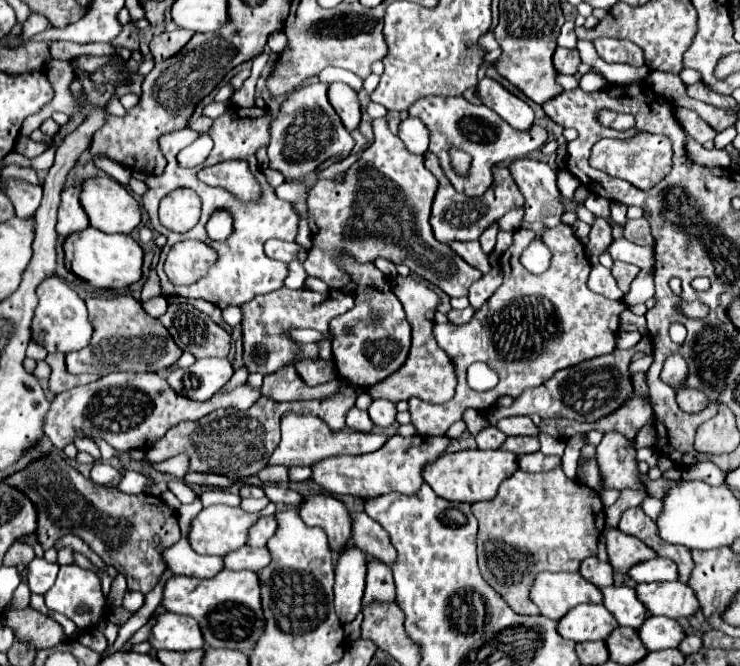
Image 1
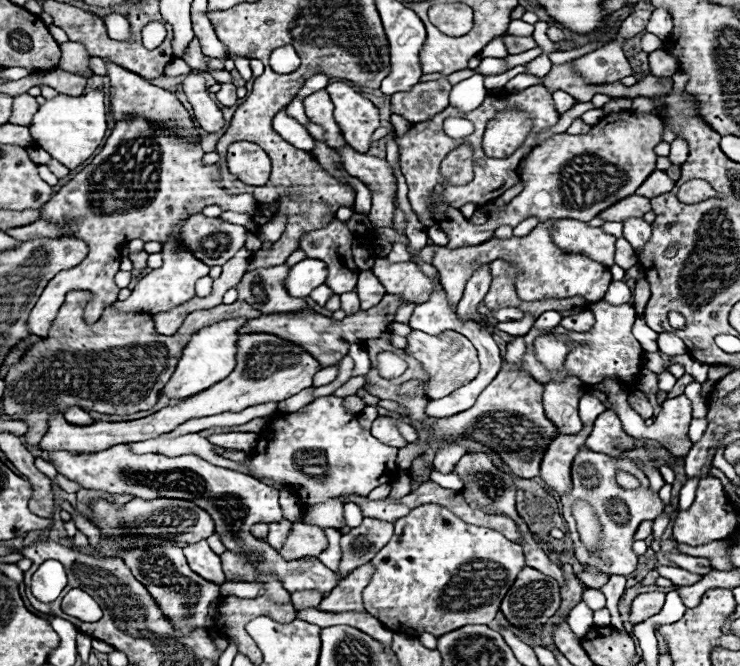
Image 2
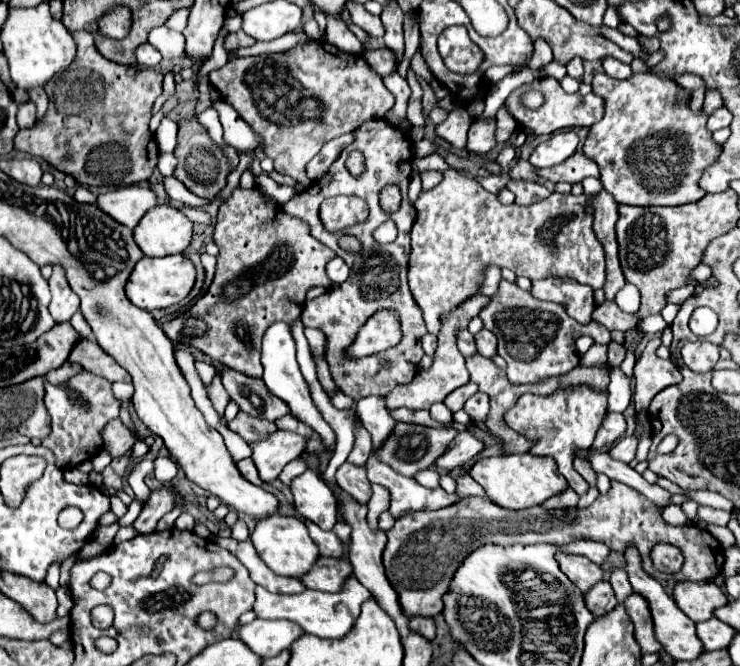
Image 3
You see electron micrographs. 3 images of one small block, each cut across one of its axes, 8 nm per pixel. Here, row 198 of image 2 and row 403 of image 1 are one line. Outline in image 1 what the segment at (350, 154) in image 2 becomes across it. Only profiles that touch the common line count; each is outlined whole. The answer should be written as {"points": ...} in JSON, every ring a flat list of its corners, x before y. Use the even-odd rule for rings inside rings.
{"points":[[378,398,378,400,374,400,372,406,368,408,368,414,370,414,370,418,372,418,372,422,374,422,376,426,388,428,388,426,392,426,392,424,396,422,398,410,396,410,396,404,394,404,394,402,388,402,388,400]]}

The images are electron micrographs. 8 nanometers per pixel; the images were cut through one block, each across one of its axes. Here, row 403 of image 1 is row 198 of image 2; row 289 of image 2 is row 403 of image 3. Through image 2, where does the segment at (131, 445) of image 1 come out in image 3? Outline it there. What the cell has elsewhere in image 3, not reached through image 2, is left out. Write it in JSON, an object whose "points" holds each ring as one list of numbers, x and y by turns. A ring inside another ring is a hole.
{"points":[[82,370,60,386,46,384,44,404,48,408,48,414,52,416,52,432,42,440,42,446,54,452,56,466,60,470,76,468,78,464,92,460,102,450,102,430,110,420,118,418,120,408,118,400,112,394,112,384,88,370],[72,392,76,396,72,396]]}

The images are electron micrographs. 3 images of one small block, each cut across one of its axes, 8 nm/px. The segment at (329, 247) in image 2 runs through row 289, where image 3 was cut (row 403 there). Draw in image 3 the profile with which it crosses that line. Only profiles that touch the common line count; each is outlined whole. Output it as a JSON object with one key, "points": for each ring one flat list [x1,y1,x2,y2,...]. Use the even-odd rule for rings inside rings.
{"points":[[334,392,334,394,330,396,330,402,332,402,332,406,336,406,336,408,340,408,340,410,348,410,348,408,354,406,354,400,348,398,348,396,342,394,342,392]]}

